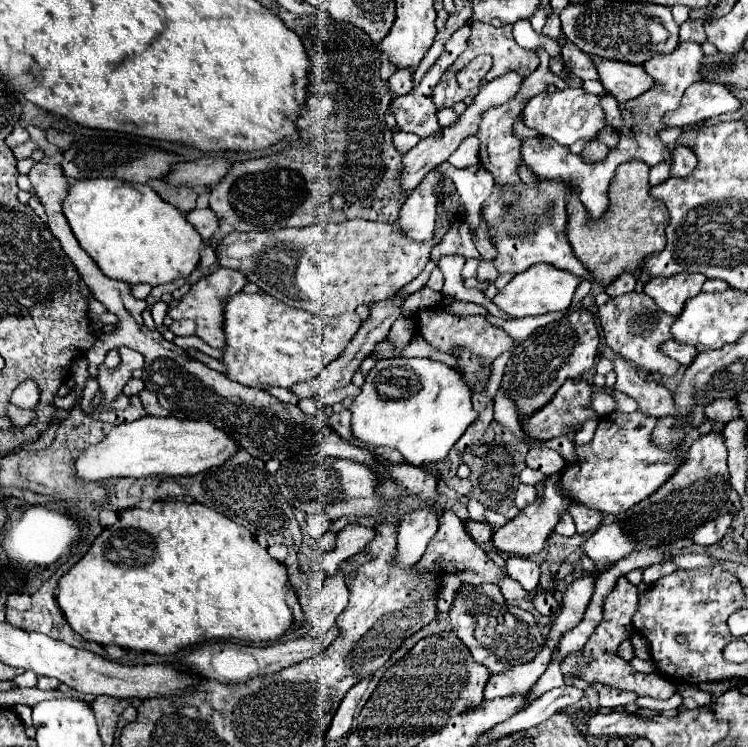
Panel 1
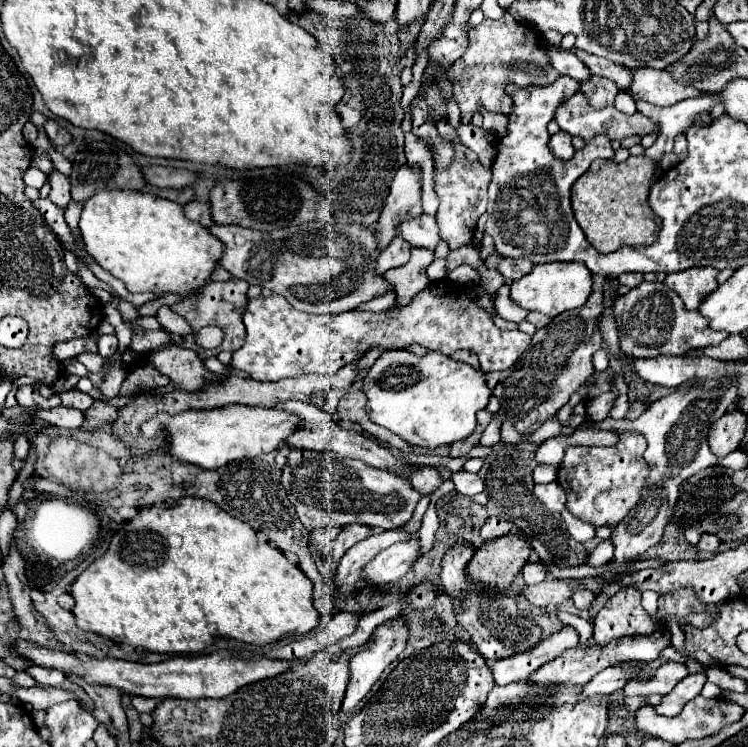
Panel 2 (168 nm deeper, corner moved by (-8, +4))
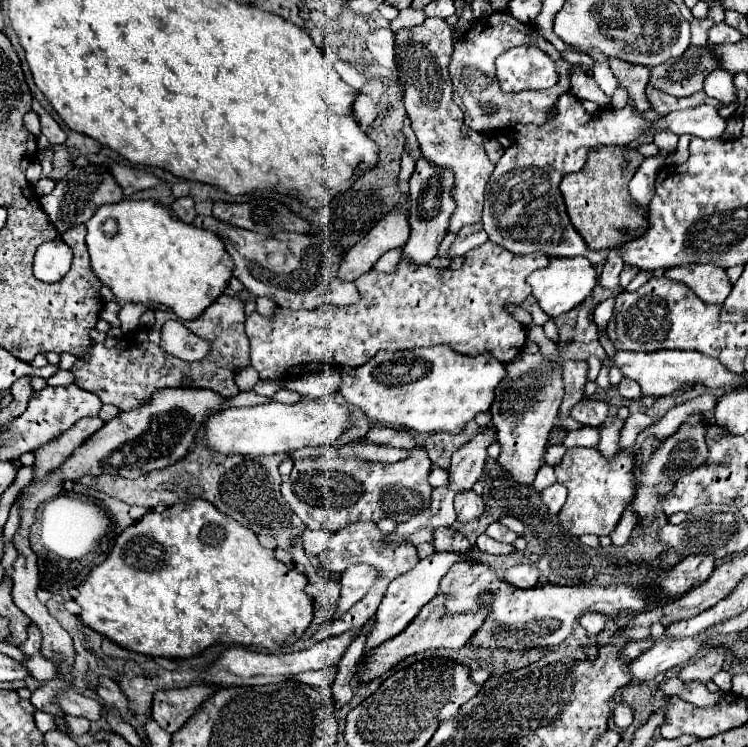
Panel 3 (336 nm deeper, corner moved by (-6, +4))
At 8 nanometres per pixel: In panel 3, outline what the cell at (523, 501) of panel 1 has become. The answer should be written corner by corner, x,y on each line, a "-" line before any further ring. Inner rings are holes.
554,483
554,485
550,485
548,489
544,489
542,491
542,503
550,509
550,513
558,513
558,509
564,505
564,501
566,501
566,487
564,485
560,485
560,483

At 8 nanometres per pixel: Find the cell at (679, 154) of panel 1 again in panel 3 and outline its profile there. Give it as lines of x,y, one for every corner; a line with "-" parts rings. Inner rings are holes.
662,131
654,137
654,143
658,145
660,151
664,153
674,153
676,151
676,145
678,145
678,137
674,133
668,133
668,131

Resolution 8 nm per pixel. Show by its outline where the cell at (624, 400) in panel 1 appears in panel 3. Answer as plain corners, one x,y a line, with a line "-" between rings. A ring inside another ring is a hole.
586,397
572,409
572,417
582,425
600,427
608,417
608,403
604,399

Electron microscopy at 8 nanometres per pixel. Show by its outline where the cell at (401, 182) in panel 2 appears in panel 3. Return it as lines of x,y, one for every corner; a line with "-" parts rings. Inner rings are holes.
392,209
392,213
384,217
384,221
378,221
366,233
366,237
344,255
344,263
338,269
338,279
354,281
362,273
370,271
384,253
396,247
404,247
408,235
410,235
408,213
402,209

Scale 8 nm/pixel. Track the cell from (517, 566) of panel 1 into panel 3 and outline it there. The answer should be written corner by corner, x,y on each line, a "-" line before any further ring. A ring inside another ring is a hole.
532,563
516,565
516,567
510,567
510,569
504,573
504,579
506,579
508,583
512,583
514,587
518,587
518,589
530,589
530,587
536,587
536,585
538,585
540,571
538,571
538,567
532,565

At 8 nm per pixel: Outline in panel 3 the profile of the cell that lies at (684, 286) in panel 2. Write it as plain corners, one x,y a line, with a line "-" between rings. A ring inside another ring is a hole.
680,265
666,271
666,277
672,281
680,281
688,285
704,303
720,305
724,297
728,297
732,285
724,269
716,269
716,265

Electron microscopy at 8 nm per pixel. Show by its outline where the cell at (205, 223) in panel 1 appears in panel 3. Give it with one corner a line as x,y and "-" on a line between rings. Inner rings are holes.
180,197
172,203
172,209
176,213
176,217
184,223
192,223
196,219
196,209
194,209
194,199
192,197

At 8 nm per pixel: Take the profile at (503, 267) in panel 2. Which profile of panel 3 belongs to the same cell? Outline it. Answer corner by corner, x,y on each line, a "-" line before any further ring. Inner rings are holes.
492,241
468,251
464,255
466,263
460,271
436,269
436,267
412,267
406,259
400,261
396,273
380,273
370,269
354,281
360,301
350,307
336,307
326,303
324,307
306,311
290,311
278,307
272,317
264,317
258,311
246,317
246,335
250,339
250,365
258,371
262,381
282,381
292,379
302,373
316,373
334,367
360,367
368,363
378,351
404,351
430,345
448,345
456,353
474,355
474,353
492,353
492,357
502,363
510,363
526,343
526,329
516,319
504,311
504,303
522,303
530,295
526,277
540,267
546,267
550,257
542,253
532,255
514,255

